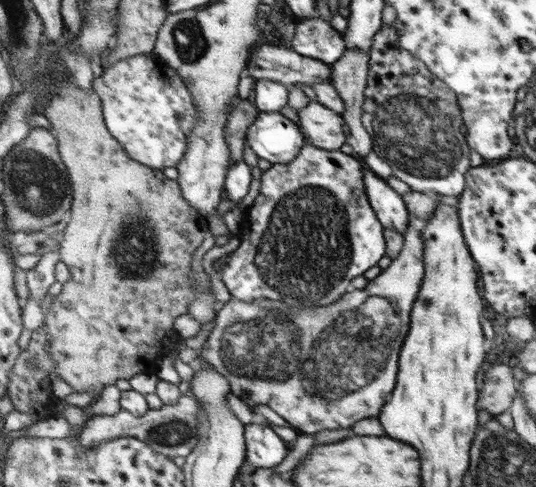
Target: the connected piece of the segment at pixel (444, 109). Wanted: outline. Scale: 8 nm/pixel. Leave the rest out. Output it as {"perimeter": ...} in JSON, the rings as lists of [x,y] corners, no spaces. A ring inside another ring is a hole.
{"perimeter":[[[396,25],[384,26],[373,37],[369,54],[369,72],[362,104],[362,125],[370,134],[373,149],[392,165],[394,177],[407,183],[412,190],[425,195],[459,196],[464,189],[464,175],[470,169],[470,151],[462,135],[462,120],[456,103],[456,94],[436,77],[421,58],[400,44]]]}

